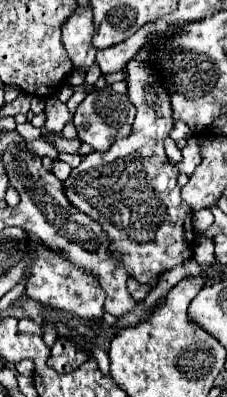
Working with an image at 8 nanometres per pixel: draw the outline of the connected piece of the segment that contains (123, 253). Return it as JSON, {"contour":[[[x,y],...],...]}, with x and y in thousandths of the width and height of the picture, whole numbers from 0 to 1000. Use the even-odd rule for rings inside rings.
{"contour":[[[700,101],[648,111],[630,131],[559,161],[568,247],[604,272],[586,338],[515,353],[471,383],[410,383],[357,403],[313,443],[278,458],[304,509],[410,554],[445,559],[489,599],[498,640],[551,665],[577,700],[639,715],[700,685],[806,665],[850,645],[859,584],[841,569],[850,529],[806,509],[780,469],[789,428],[744,408],[718,378],[718,353],[762,322],[762,277],[736,222],[639,151],[656,121]]]}

